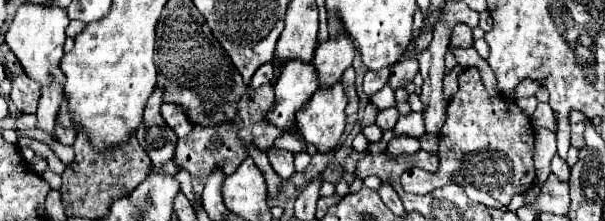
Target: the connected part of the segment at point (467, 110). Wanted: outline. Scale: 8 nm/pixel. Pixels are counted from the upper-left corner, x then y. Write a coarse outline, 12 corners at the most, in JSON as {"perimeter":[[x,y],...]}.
{"perimeter":[[464,69],[424,195],[460,175],[508,205],[534,183],[534,129]]}

